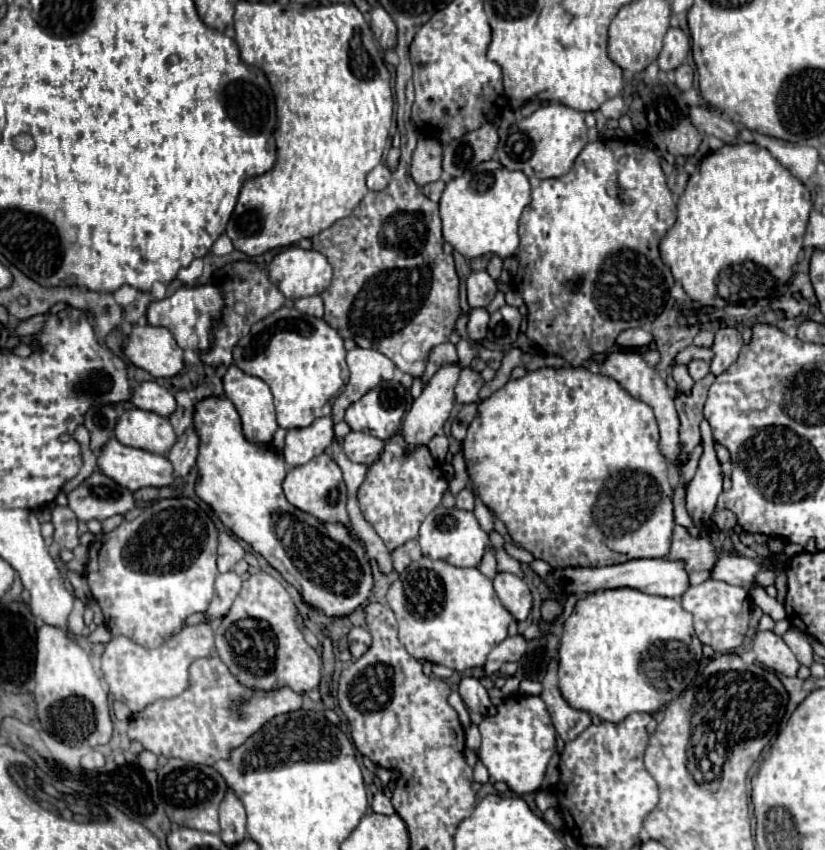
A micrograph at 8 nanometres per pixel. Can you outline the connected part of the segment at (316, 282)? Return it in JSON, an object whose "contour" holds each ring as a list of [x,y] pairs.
{"contour":[[[287,247],[269,263],[269,279],[291,301],[323,293],[331,283],[331,265],[319,251]]]}

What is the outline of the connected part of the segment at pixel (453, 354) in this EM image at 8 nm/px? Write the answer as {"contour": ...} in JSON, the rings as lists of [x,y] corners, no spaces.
{"contour":[[[441,343],[437,347],[431,349],[429,359],[427,359],[427,369],[423,373],[423,383],[427,383],[431,379],[431,375],[443,365],[443,363],[455,363],[457,361],[457,351],[453,343]]]}

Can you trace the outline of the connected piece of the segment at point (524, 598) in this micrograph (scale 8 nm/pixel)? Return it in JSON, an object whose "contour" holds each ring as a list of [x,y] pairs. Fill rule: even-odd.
{"contour":[[[497,573],[493,585],[501,605],[511,613],[511,617],[515,621],[525,621],[529,617],[531,603],[533,603],[531,591],[525,585],[525,581],[511,573]]]}

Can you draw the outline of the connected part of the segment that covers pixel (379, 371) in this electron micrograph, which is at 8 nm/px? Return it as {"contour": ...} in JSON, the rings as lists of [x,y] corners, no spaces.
{"contour":[[[355,347],[347,351],[347,365],[349,365],[349,383],[345,385],[345,391],[335,399],[333,403],[333,421],[343,421],[343,415],[347,407],[355,401],[359,401],[369,389],[377,387],[381,381],[393,379],[395,365],[391,359],[387,359],[377,349],[363,349]]]}

